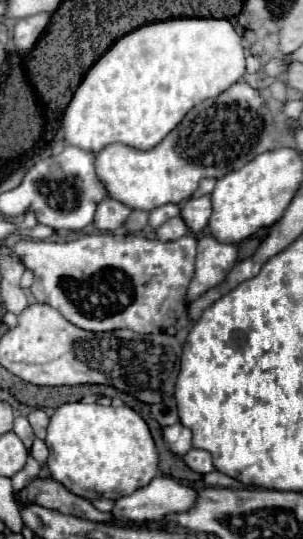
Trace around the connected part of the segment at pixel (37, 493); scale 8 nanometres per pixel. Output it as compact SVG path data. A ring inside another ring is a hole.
M40 477L34 479L20 493L20 497L24 503L38 503L38 505L56 509L66 515L74 515L74 517L82 517L82 519L90 519L90 521L102 521L102 523L112 521L110 513L98 511L88 499L70 493L62 483L58 483L54 479L40 479Z

